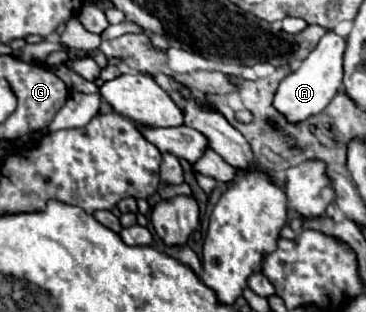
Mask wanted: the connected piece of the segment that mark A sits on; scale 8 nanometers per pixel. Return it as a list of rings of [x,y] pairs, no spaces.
[[[328,31],[316,49],[302,61],[302,65],[290,73],[288,77],[282,79],[282,83],[276,89],[274,95],[274,109],[288,121],[288,123],[302,123],[308,117],[322,113],[324,107],[332,101],[332,97],[340,91],[342,87],[342,57],[346,49],[346,39],[338,37],[334,31]]]

